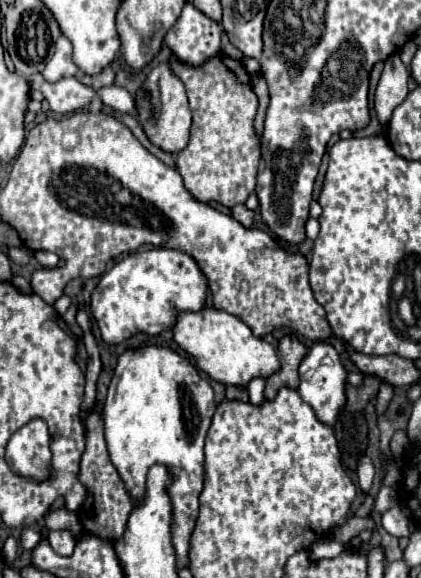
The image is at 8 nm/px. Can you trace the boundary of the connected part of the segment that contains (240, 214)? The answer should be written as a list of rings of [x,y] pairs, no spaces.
[[[237,204],[237,206],[233,208],[233,218],[235,218],[237,222],[241,222],[243,226],[247,226],[247,228],[253,224],[253,216],[255,216],[255,212],[249,210],[245,204]]]

